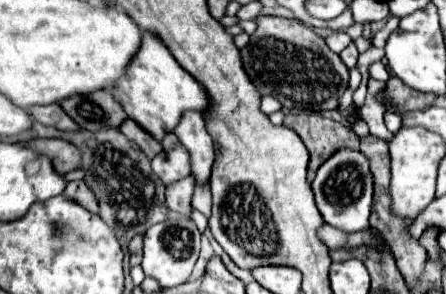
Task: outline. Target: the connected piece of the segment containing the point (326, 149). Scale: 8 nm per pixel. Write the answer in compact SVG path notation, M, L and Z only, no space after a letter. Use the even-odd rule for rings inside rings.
M302 112L302 114L288 114L284 124L300 134L302 142L310 152L310 166L308 166L308 182L314 180L316 170L320 168L326 158L336 154L340 148L358 150L358 136L344 124L330 120L318 112Z

